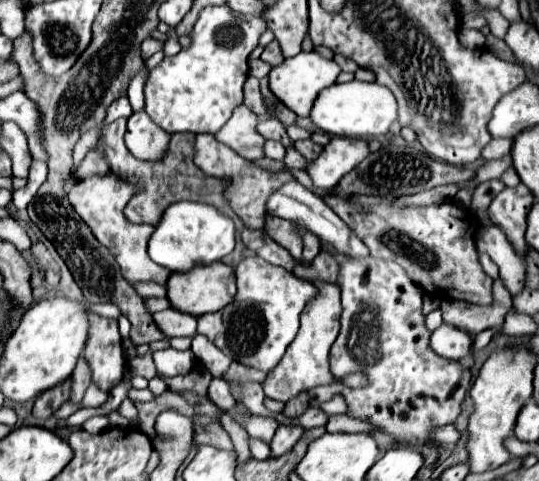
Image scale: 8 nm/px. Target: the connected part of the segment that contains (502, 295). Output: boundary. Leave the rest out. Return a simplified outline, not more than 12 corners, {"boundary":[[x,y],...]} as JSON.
{"boundary":[[496,279],[494,305],[466,301],[440,303],[444,323],[476,337],[500,331],[512,309],[512,295]]}

